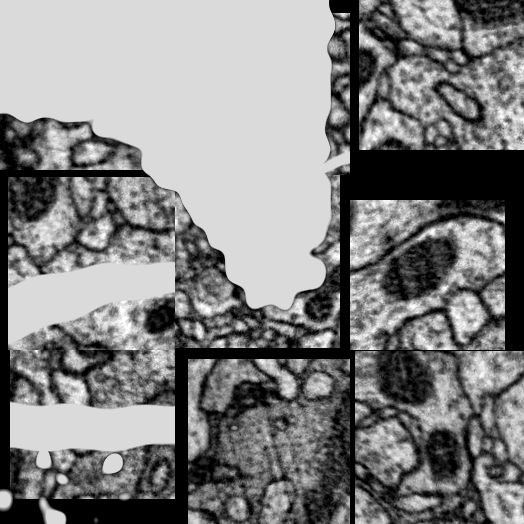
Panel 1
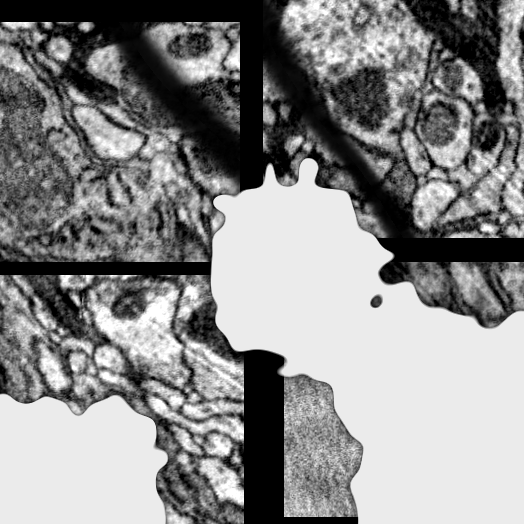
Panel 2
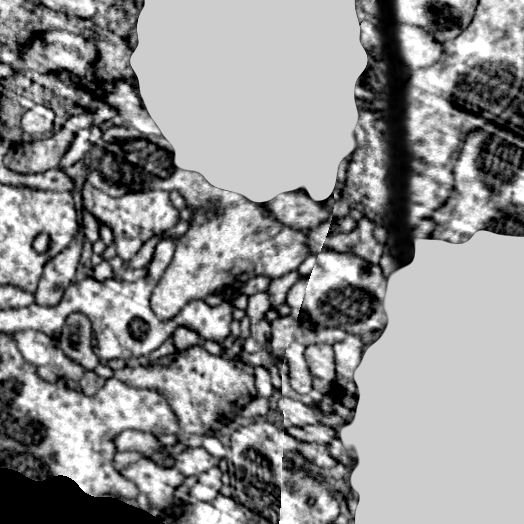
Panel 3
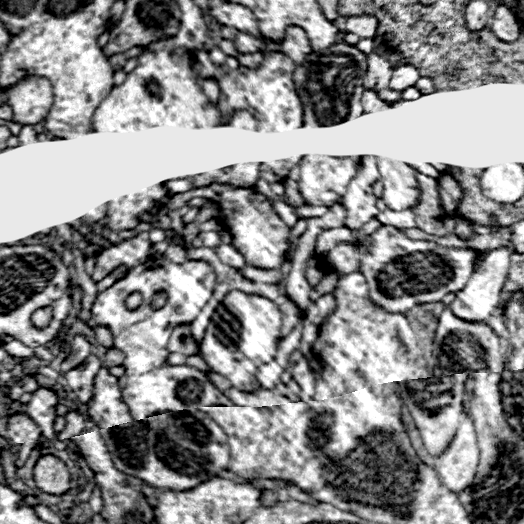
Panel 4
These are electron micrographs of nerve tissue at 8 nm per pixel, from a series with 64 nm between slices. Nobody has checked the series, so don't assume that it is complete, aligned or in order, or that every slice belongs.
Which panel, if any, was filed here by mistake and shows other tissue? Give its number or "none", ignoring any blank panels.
2

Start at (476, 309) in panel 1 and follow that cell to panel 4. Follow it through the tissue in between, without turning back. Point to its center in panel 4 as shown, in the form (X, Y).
(457, 467)

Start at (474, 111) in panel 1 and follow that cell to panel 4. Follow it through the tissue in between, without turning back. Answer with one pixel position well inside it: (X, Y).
(151, 434)

